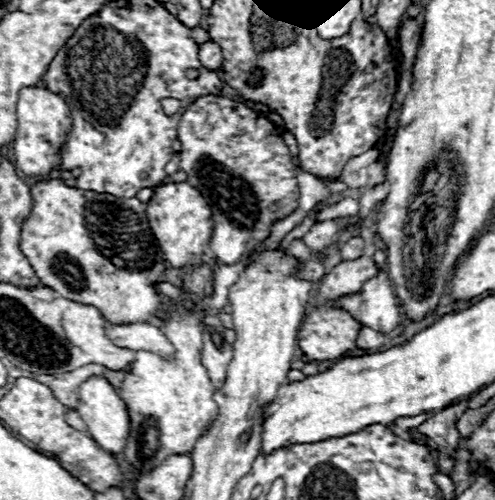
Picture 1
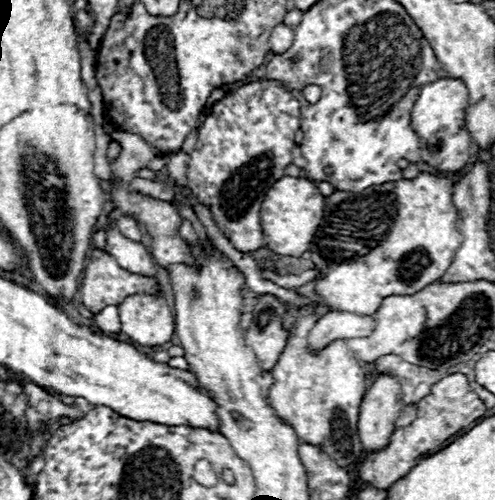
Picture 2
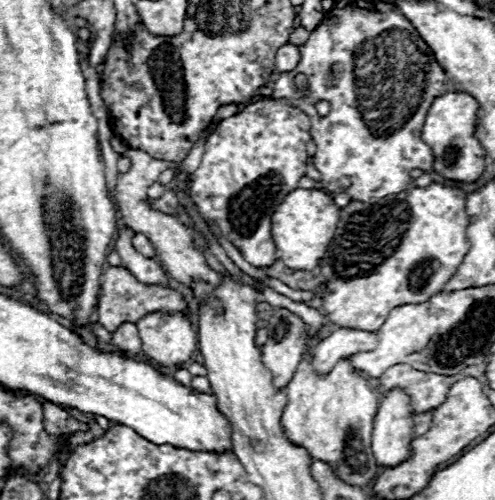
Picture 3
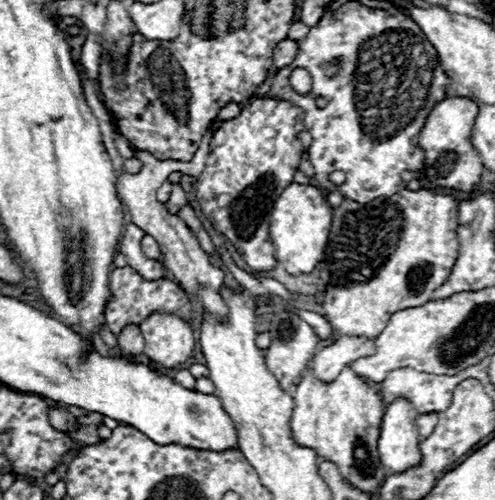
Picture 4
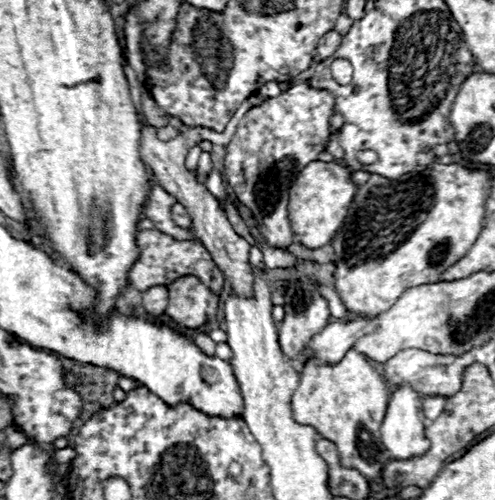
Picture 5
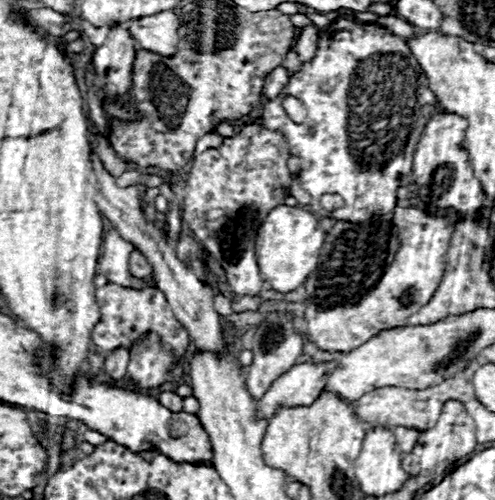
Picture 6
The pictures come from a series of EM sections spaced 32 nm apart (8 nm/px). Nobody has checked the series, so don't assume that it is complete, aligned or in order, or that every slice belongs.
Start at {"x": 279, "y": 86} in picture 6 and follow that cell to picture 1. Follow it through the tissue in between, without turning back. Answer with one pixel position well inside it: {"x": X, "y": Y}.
{"x": 210, "y": 57}

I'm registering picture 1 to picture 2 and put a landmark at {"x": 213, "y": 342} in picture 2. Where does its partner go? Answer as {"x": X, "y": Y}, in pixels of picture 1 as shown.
{"x": 261, "y": 358}

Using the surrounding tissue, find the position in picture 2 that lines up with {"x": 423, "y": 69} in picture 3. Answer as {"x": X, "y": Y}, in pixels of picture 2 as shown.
{"x": 415, "y": 54}

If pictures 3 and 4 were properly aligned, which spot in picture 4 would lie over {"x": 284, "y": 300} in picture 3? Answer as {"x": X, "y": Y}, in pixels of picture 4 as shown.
{"x": 285, "y": 304}

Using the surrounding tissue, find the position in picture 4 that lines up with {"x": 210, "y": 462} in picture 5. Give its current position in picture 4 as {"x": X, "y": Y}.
{"x": 206, "y": 492}

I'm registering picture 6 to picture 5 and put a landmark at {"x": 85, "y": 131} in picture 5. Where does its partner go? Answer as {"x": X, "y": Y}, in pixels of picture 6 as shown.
{"x": 46, "y": 186}

